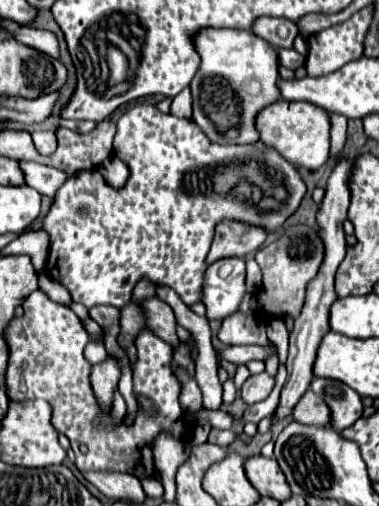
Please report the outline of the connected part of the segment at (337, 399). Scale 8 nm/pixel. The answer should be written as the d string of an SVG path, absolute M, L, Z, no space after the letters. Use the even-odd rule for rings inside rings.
M315 377L311 389L321 389L323 401L333 411L331 427L335 431L343 431L345 427L351 427L363 415L361 397L357 397L357 393L353 393L353 389L349 389L347 385L341 385L341 381Z

